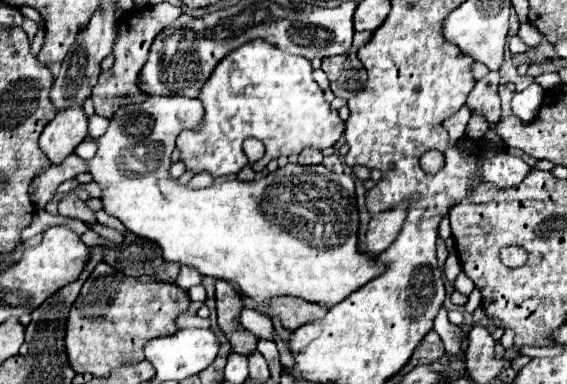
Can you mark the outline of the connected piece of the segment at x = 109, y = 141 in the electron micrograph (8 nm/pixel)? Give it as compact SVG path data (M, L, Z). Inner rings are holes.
M148 96L146 102L124 106L124 108L120 108L114 114L114 118L110 120L108 132L102 138L96 140L96 144L98 144L96 156L88 162L90 164L90 174L92 174L94 182L104 192L102 194L102 204L104 204L104 210L108 214L112 214L114 218L118 218L136 236L144 236L148 240L154 240L162 248L162 254L164 254L166 262L188 264L188 266L194 266L204 276L212 276L212 278L236 284L244 296L254 298L258 304L270 302L276 296L298 296L298 298L302 298L306 302L332 308L334 304L342 302L344 298L348 298L354 290L358 290L364 284L368 284L370 280L374 280L374 276L382 274L382 262L378 262L378 258L366 258L366 254L362 254L358 250L358 226L360 226L360 218L358 218L358 208L356 208L356 188L354 188L356 178L352 174L334 174L334 172L330 172L324 166L286 164L286 168L280 168L274 174L268 174L268 176L264 176L260 180L252 180L252 182L228 180L228 182L214 184L214 186L204 188L204 190L192 190L192 188L182 186L176 180L172 180L168 176L172 144L176 142L176 138L178 138L178 134L182 130L196 130L202 124L202 114L204 114L204 110L202 110L202 102L198 98L182 98L182 96Z

